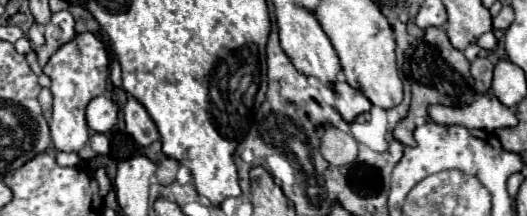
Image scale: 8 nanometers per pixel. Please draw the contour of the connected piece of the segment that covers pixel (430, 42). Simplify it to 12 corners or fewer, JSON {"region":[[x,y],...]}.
{"region":[[442,28],[406,50],[410,112],[394,138],[414,146],[428,106],[476,98],[470,62]]}

